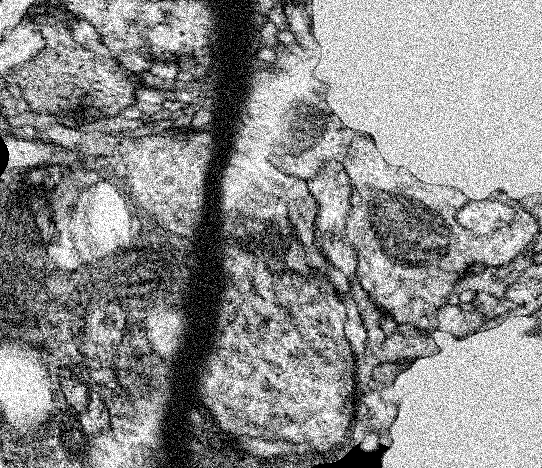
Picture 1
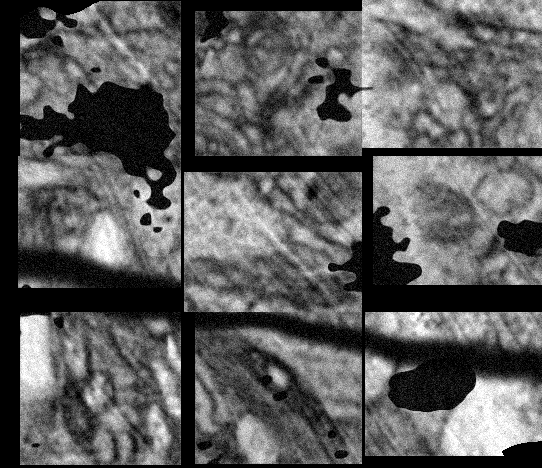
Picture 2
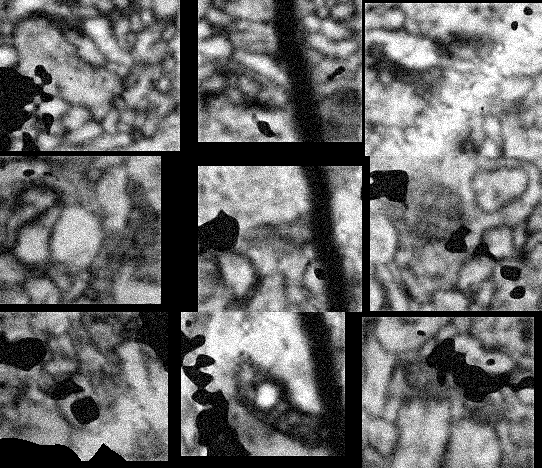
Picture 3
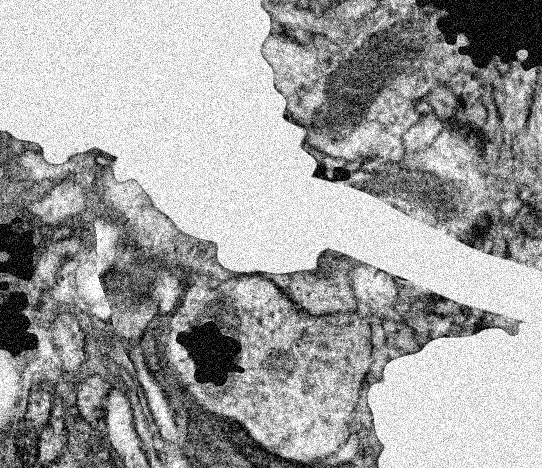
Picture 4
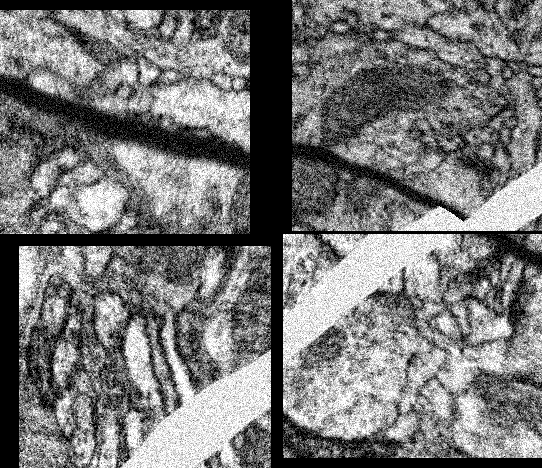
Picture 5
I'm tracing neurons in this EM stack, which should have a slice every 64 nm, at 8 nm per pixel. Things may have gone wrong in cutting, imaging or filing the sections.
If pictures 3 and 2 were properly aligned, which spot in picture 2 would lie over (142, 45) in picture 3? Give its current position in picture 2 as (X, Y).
(167, 88)

